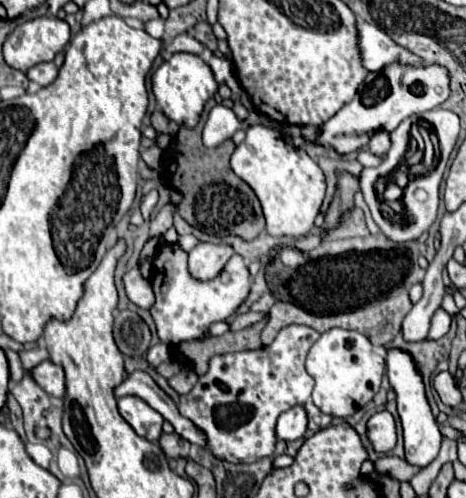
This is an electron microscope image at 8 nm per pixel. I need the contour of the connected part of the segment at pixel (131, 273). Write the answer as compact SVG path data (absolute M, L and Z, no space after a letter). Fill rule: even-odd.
M133 267L123 275L123 285L125 285L125 293L127 297L141 309L149 309L151 301L153 301L153 291L147 279L141 277L139 269Z

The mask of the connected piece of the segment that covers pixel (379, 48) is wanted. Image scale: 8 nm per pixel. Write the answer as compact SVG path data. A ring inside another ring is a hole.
M359 21L359 49L363 53L363 65L369 71L381 71L391 63L421 65L421 57L397 45L383 29Z

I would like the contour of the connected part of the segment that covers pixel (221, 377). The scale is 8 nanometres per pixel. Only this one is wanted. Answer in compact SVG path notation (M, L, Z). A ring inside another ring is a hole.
M289 325L267 347L215 355L207 373L187 395L181 395L179 413L207 433L209 449L217 459L247 463L273 455L277 417L311 397L315 381L305 369L305 355L319 337L321 333L307 325Z

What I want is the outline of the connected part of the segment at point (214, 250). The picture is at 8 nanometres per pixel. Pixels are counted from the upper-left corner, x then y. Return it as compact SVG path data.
M199 243L189 251L189 273L203 281L217 277L233 253L231 245Z

